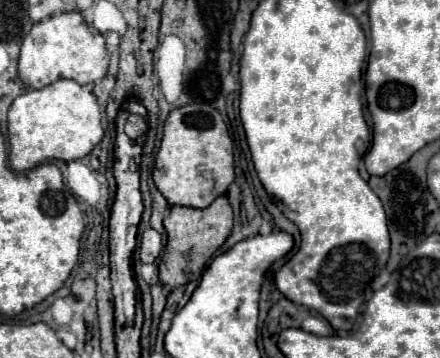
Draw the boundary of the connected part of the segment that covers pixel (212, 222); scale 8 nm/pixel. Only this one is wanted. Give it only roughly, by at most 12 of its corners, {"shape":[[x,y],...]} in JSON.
{"shape":[[220,195],[206,209],[172,207],[160,281],[198,279],[232,231]]}

